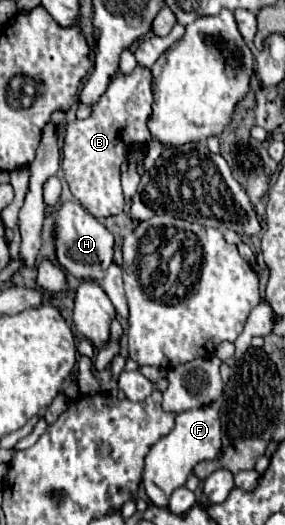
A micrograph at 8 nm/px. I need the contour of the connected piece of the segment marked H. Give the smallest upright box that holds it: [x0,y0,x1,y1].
[54,201,114,281]

